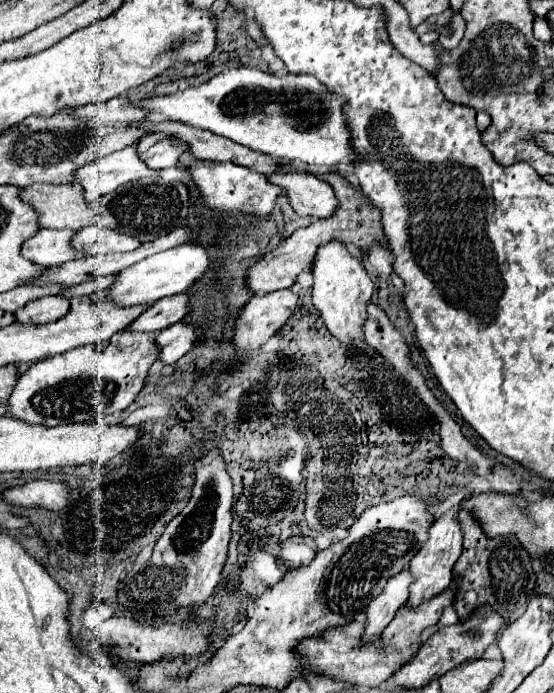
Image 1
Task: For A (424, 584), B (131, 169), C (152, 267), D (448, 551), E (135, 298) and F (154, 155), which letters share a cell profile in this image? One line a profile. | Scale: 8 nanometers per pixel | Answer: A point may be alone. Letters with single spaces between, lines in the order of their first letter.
A D
B
C E
F

